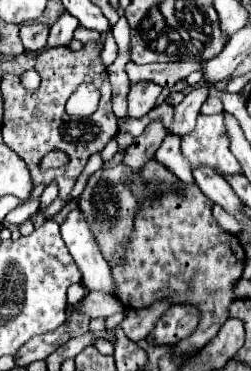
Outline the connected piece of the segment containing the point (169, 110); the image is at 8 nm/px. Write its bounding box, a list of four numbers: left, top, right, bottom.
[151,103,173,129]

